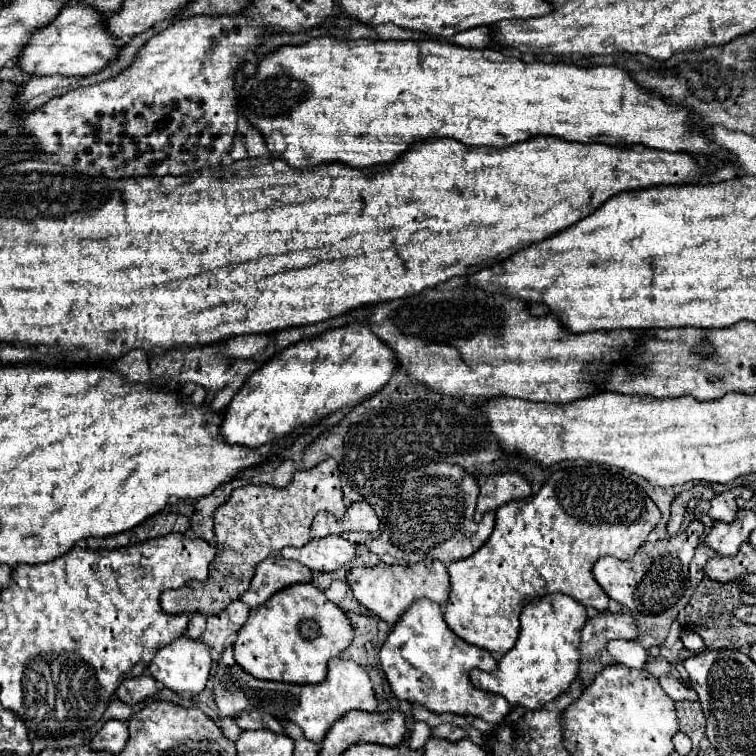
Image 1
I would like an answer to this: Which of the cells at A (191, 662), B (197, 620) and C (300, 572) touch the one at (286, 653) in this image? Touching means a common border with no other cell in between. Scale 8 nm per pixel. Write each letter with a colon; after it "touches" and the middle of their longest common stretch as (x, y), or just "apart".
A: apart
B: apart
C: touches (279, 590)

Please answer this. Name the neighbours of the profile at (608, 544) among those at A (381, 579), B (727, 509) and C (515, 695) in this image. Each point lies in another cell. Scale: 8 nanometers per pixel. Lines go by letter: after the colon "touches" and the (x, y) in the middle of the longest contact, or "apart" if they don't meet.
A: touches (449, 585)
B: apart
C: touches (533, 600)

